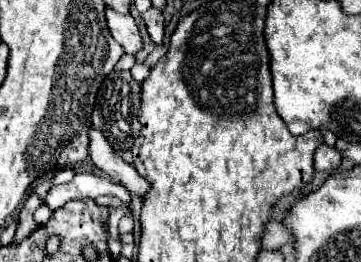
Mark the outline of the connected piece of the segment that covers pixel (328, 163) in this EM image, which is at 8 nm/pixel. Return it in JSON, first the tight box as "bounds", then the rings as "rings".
{"bounds":[314,145,342,171],"rings":[[[322,145],[314,153],[314,169],[316,171],[336,171],[342,163],[342,155],[328,145]]]}

